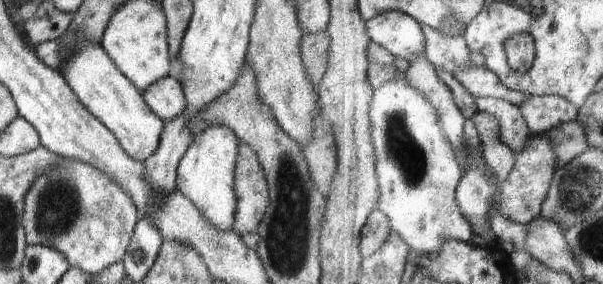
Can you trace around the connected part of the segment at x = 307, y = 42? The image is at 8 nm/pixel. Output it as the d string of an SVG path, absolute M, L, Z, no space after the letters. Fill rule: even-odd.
M326 31L305 34L301 37L300 57L316 91L326 73L328 55L330 55L329 34Z

